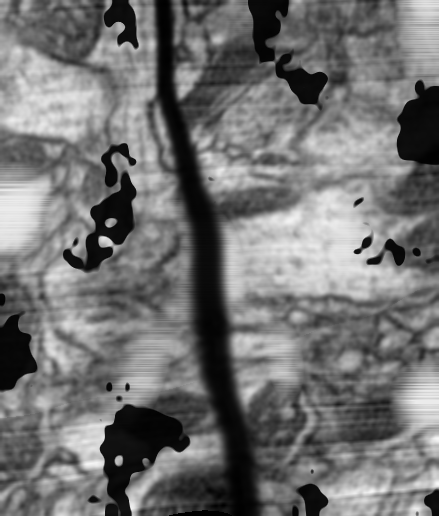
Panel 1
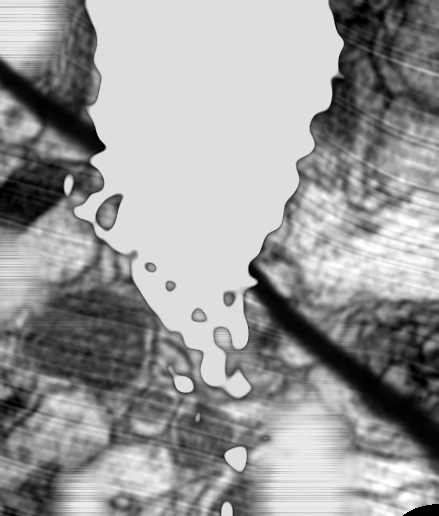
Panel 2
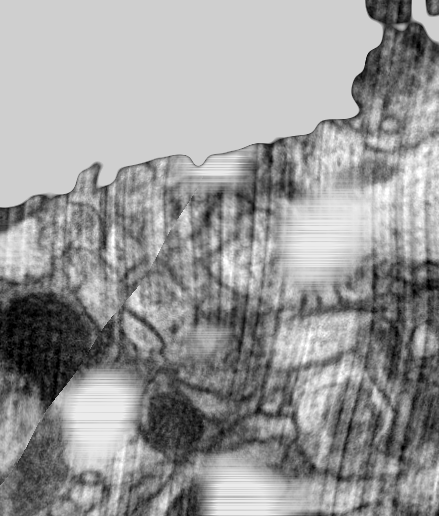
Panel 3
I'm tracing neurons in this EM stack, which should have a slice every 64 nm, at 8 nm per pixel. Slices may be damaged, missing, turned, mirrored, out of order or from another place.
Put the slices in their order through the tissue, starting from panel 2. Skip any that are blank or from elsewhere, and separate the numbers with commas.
2, 3, 1

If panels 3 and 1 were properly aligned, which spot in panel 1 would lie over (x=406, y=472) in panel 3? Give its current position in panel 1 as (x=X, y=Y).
(x=327, y=472)

